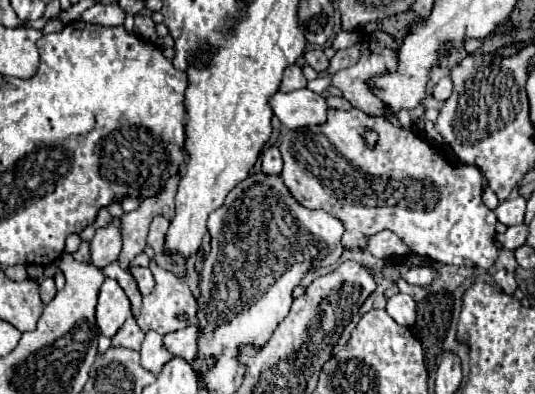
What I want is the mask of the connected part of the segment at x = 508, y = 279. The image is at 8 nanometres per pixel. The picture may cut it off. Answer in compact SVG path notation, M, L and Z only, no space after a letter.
M499 270L496 274L493 275L493 279L496 285L498 285L502 291L506 291L508 295L512 295L512 293L516 291L515 277L506 270Z

